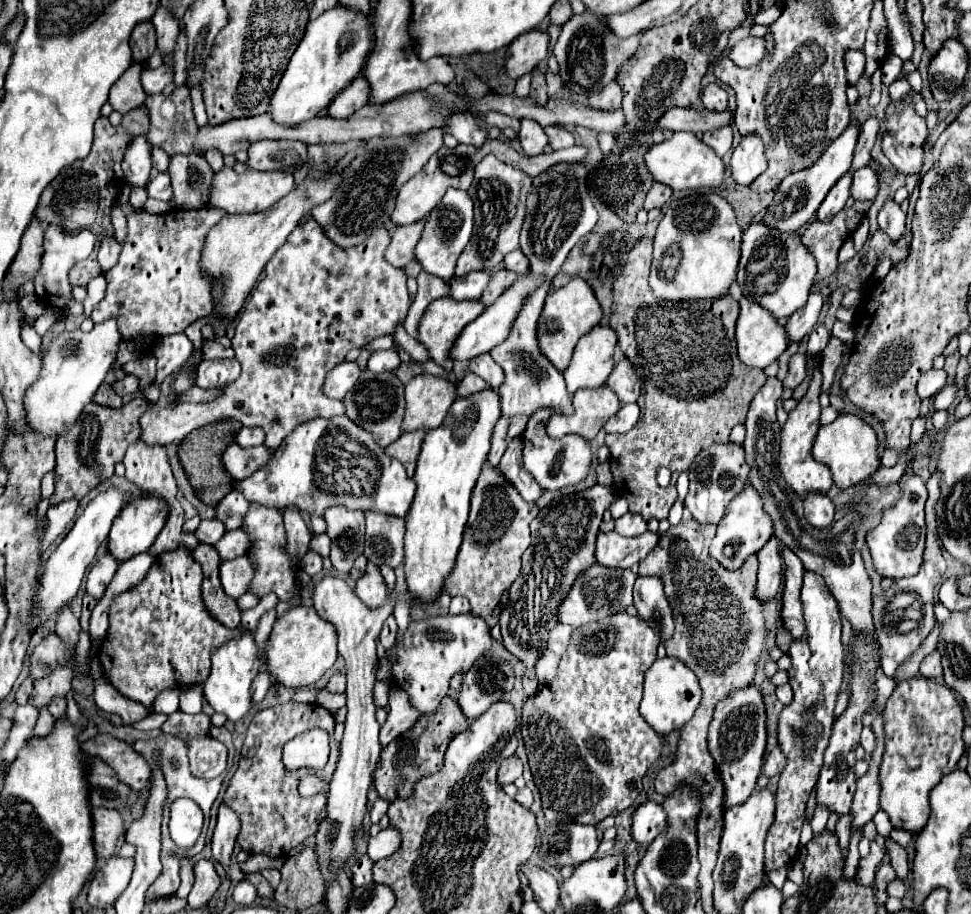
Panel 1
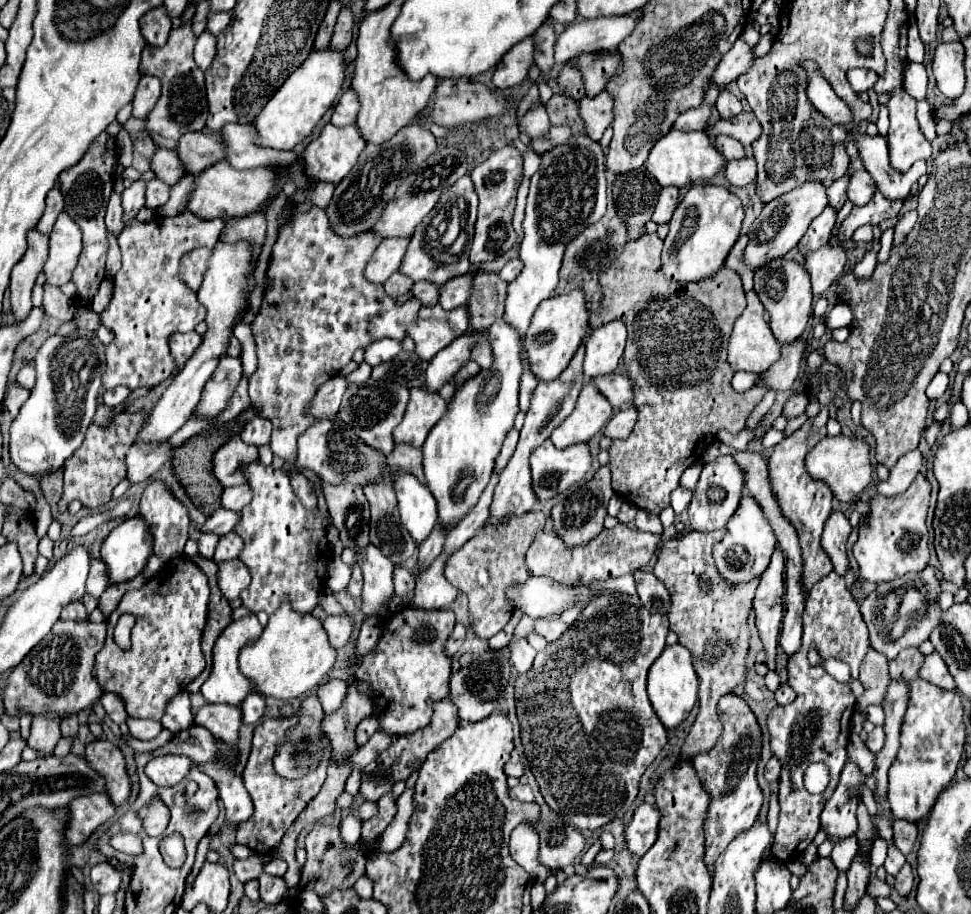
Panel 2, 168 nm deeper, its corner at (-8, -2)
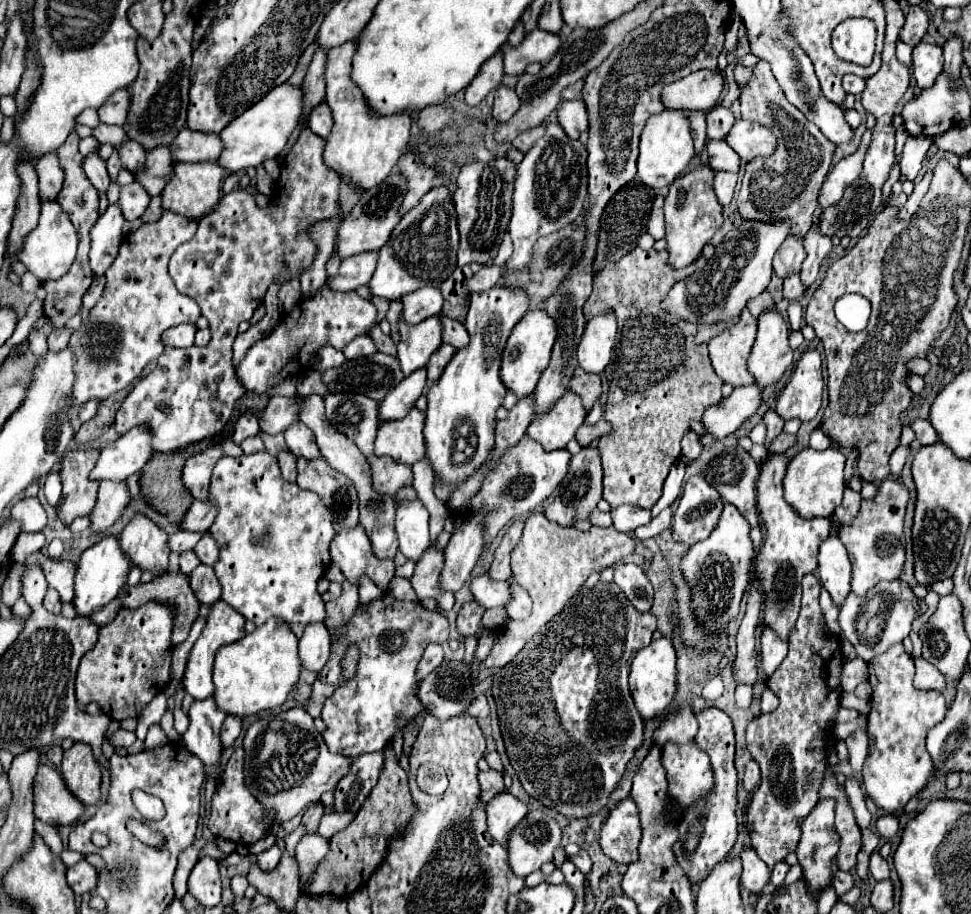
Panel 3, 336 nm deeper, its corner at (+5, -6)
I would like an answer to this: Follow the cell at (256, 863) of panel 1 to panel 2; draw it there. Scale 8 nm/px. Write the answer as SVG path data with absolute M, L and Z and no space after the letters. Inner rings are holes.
M254 853L252 857L248 857L248 859L244 859L244 861L236 859L234 865L232 865L232 871L234 871L234 875L238 877L238 881L246 883L246 881L250 881L250 879L256 879L256 877L264 871L264 865L262 865L258 853Z

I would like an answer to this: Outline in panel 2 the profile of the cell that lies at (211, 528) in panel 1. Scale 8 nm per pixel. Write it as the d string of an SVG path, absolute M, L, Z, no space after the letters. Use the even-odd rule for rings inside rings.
M200 535L200 539L198 539L198 553L202 557L206 557L206 559L212 559L218 539L220 539L218 535Z

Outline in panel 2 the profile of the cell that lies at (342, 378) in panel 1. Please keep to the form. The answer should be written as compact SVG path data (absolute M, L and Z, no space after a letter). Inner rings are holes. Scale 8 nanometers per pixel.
M342 375L330 377L314 395L314 399L308 405L308 413L314 415L316 419L332 419L338 413L340 401L344 391L348 389L348 383Z

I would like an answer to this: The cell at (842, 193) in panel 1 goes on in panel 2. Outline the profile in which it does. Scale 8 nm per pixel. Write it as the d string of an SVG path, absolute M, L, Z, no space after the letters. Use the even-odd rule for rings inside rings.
M826 207L826 209L810 223L806 235L800 239L798 249L802 251L802 255L808 255L808 253L820 249L822 245L826 245L828 239L830 239L830 231L832 231L834 223L836 223L836 211L834 211L832 207Z

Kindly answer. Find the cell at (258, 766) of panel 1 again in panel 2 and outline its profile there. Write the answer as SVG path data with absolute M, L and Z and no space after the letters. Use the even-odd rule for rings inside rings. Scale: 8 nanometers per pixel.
M296 715L286 717L286 719L264 719L254 729L252 751L250 751L248 763L242 773L244 785L254 803L254 815L250 819L246 819L244 823L236 825L236 841L242 845L248 845L256 853L272 853L272 849L280 843L282 835L286 833L286 829L296 821L296 817L302 813L302 809L306 809L308 801L318 795L318 789L326 779L326 767L328 767L328 757L330 757L328 737L322 737L322 761L312 775L306 775L296 781L286 781L274 773L272 757L274 757L274 751L278 749L278 741L286 735L286 729L290 729L296 721L298 721Z

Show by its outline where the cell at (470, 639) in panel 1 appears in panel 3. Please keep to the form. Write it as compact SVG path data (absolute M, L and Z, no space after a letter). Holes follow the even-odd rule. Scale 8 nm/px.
M385 595L383 599L373 601L367 609L357 609L347 631L343 631L339 645L331 647L331 657L321 671L323 683L329 683L335 687L333 695L325 701L323 713L321 713L321 719L327 725L323 737L327 741L329 751L343 753L347 757L357 757L361 753L381 751L385 747L385 743L401 727L405 727L415 715L419 715L423 711L423 703L419 703L419 699L417 699L419 659L423 657L423 651L429 643L443 643L443 641L447 641L447 637L449 637L447 617L439 611L425 609L421 603L397 601L391 595ZM353 645L359 649L359 663L357 663L355 675L351 679L345 679L343 669L339 665L341 663L339 659L343 659L345 653L349 651L349 647L353 647Z

